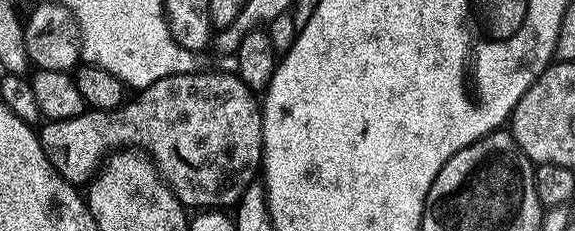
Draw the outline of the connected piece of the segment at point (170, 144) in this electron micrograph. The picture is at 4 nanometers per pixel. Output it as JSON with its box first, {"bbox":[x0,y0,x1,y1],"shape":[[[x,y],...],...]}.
{"bbox":[40,70,262,206],"shape":[[[191,70],[164,78],[135,96],[135,100],[127,99],[114,111],[87,110],[71,120],[43,123],[40,139],[48,162],[69,184],[82,186],[102,168],[104,158],[125,148],[141,150],[183,205],[214,206],[217,200],[233,205],[242,199],[243,190],[255,183],[262,167],[262,109],[255,93],[237,74]]]}

